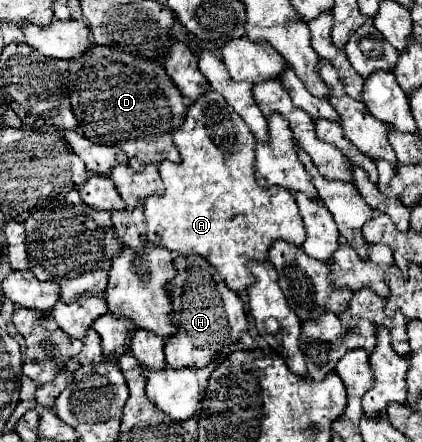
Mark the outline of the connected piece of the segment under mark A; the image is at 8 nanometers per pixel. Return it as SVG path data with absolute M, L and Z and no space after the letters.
M208 89L202 97L198 97L186 111L184 123L178 131L172 133L172 139L180 151L182 161L162 161L158 165L158 173L166 191L162 195L150 195L144 201L144 217L146 217L146 237L154 245L162 245L178 255L196 253L208 263L212 263L226 285L240 293L248 289L252 283L252 275L246 269L248 259L264 261L268 257L268 249L276 239L284 239L288 243L300 245L304 243L304 225L298 213L298 205L294 195L282 187L260 187L252 175L252 143L254 135L244 123L244 119L226 103L226 99Z

